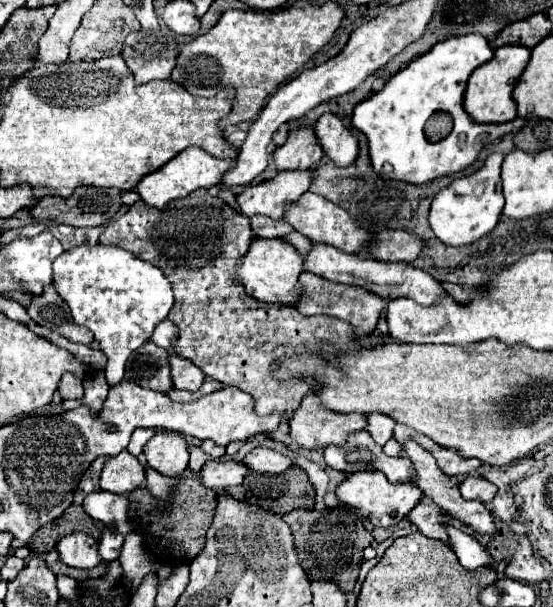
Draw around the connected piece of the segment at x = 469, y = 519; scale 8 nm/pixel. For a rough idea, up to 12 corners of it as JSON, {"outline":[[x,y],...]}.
{"outline":[[415,441],[401,445],[415,485],[449,517],[479,535],[495,533],[481,501],[465,501],[459,485]]}

